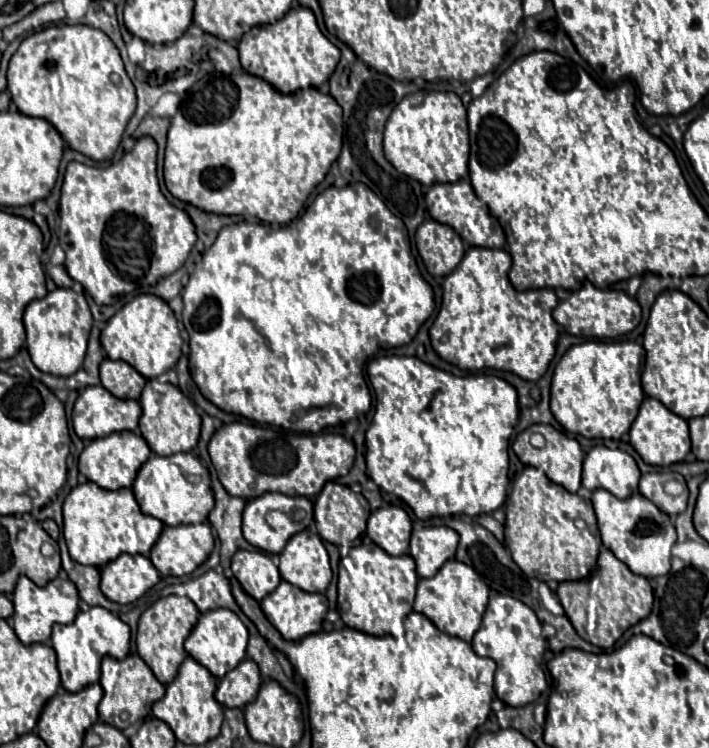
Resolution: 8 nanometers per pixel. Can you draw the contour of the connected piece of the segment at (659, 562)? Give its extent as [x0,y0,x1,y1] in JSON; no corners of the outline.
[591,490,677,578]

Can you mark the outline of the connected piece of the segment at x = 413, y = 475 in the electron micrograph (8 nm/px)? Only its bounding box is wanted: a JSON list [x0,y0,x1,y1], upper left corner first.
[367,356,519,518]

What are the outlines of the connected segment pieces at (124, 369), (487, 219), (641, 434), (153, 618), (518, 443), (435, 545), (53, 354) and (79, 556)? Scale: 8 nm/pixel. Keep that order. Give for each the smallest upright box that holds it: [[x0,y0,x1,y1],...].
[[101,360,145,400],[425,180,505,248],[629,398,691,466],[137,596,199,684],[513,424,583,492],[411,526,457,578],[23,288,93,376],[63,482,163,566]]

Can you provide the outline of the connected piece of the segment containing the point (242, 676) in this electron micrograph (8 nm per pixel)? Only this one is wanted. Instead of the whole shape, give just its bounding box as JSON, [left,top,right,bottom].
[215,660,261,708]

